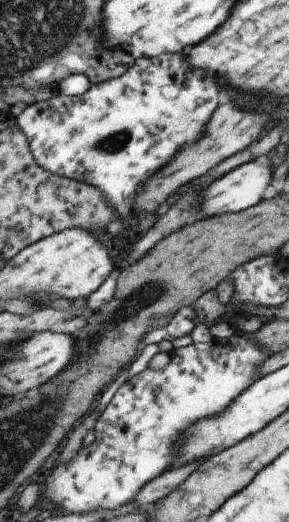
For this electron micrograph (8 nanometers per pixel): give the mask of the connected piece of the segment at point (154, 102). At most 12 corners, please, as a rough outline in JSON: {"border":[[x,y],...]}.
{"border":[[182,53],[137,59],[17,117],[36,161],[137,191],[195,143],[223,88]]}

